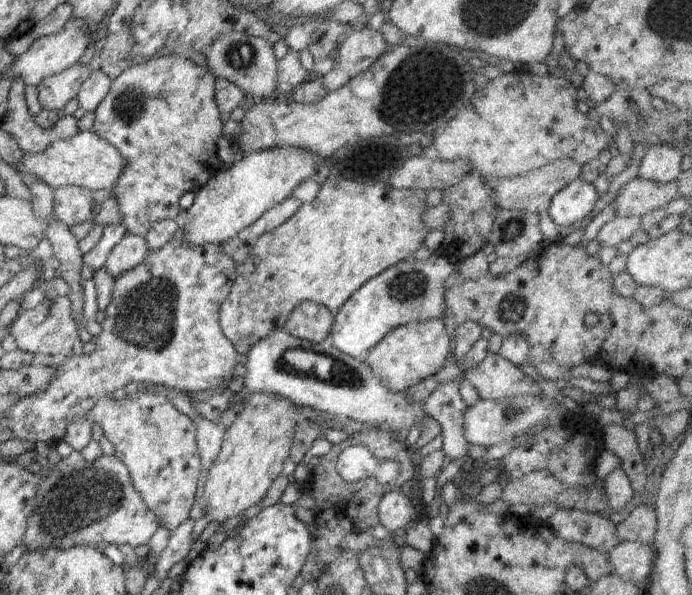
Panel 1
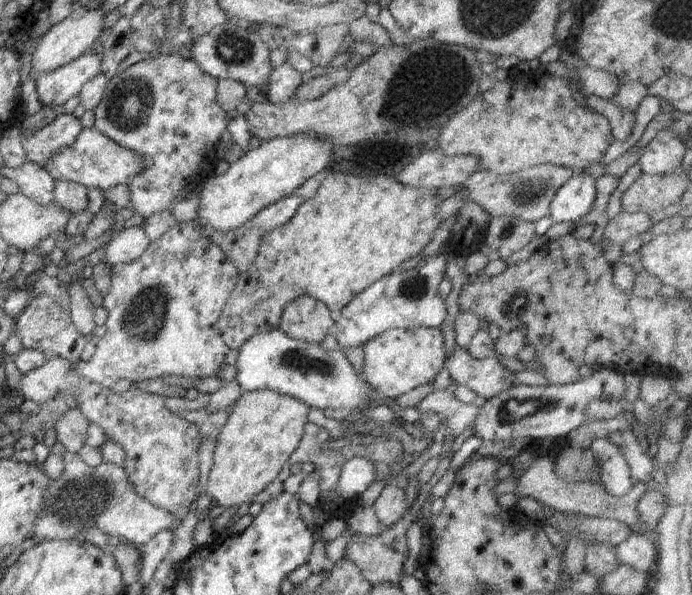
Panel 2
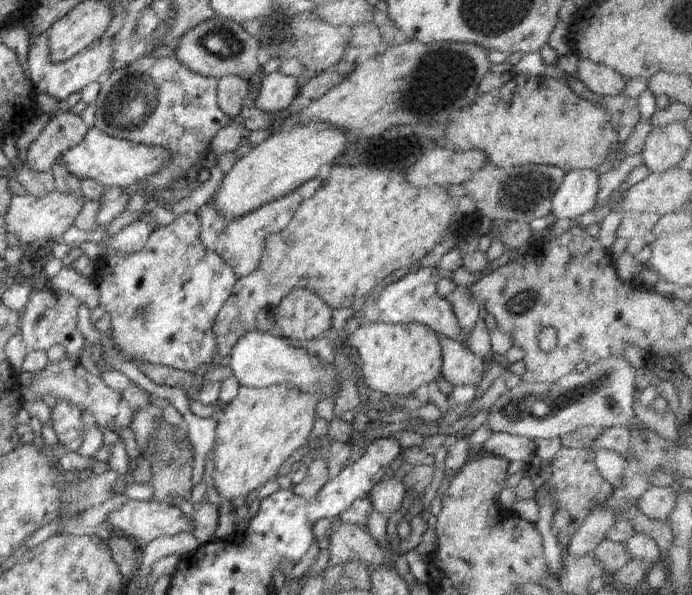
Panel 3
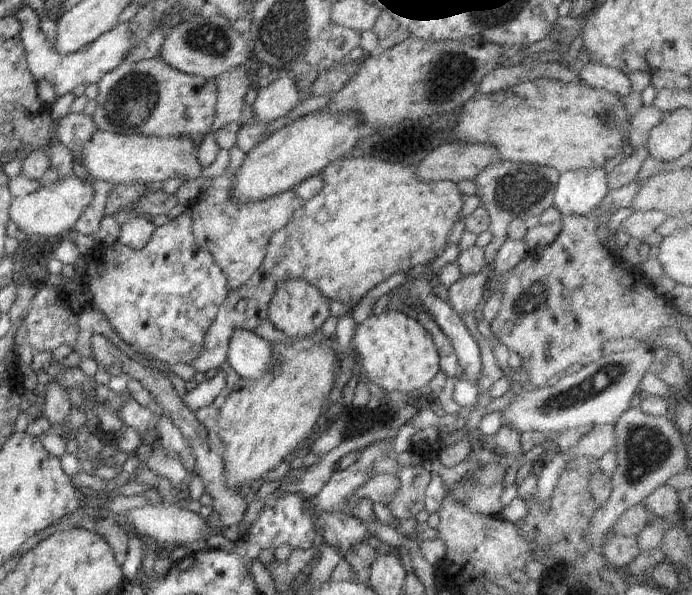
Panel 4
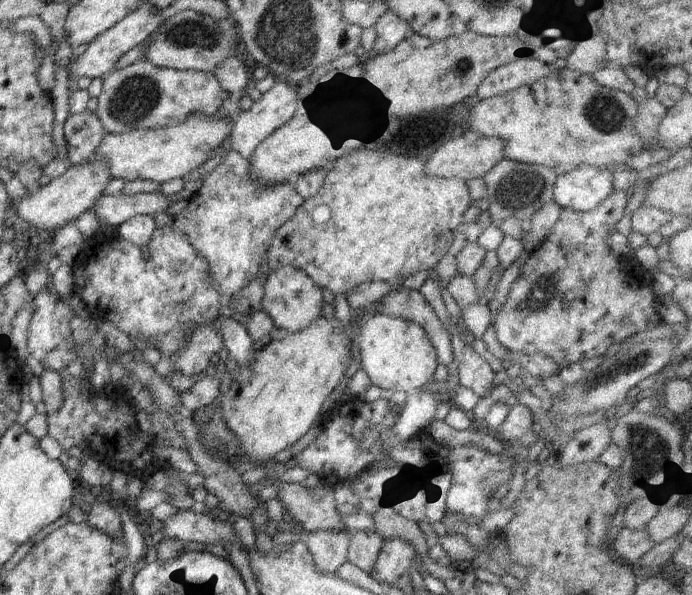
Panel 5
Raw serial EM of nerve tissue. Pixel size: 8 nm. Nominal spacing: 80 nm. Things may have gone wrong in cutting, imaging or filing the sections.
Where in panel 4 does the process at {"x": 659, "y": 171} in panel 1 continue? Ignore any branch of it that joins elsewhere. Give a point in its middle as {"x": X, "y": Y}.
{"x": 674, "y": 137}

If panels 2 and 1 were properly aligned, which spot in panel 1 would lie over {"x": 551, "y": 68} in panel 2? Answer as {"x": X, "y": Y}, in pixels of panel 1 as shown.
{"x": 551, "y": 68}

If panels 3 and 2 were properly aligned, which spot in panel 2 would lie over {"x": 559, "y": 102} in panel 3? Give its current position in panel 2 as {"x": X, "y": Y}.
{"x": 559, "y": 102}

